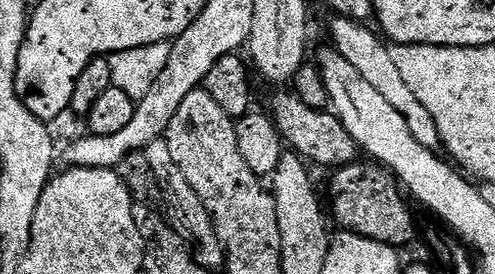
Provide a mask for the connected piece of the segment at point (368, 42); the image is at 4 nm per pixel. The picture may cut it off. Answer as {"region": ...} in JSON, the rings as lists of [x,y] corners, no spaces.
{"region":[[[336,16],[333,21],[331,47],[340,52],[342,58],[346,58],[346,62],[350,62],[350,66],[354,66],[354,70],[358,70],[358,74],[362,74],[362,78],[366,78],[366,82],[370,82],[370,86],[374,86],[374,90],[378,90],[378,94],[382,94],[382,98],[398,110],[398,114],[402,114],[402,118],[406,118],[406,126],[410,126],[410,132],[418,138],[418,142],[422,142],[422,146],[435,149],[440,144],[438,126],[434,118],[430,118],[430,110],[426,110],[426,106],[418,102],[414,90],[406,86],[398,65],[390,55],[389,45],[375,31],[372,33],[367,23],[351,20],[348,16]]]}

